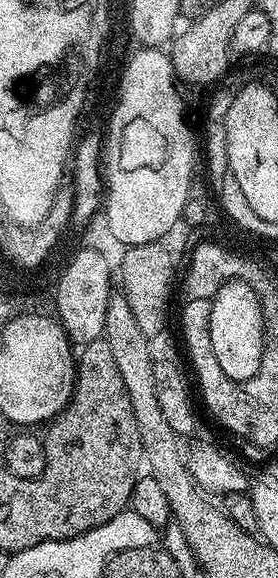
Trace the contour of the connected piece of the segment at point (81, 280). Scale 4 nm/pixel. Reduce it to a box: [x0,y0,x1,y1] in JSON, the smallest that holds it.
[52,250,112,347]

